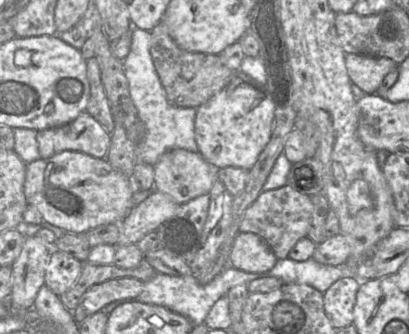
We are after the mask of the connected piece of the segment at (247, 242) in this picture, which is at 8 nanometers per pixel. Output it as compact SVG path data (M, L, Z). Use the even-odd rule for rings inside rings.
M239 232L230 254L230 265L249 273L271 270L278 258L269 245L257 234Z

